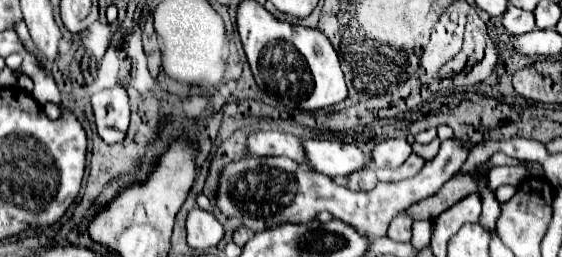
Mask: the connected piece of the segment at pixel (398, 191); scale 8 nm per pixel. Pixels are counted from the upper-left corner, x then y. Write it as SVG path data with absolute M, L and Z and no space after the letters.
M455 138L441 142L439 154L429 160L423 170L415 178L407 178L403 182L379 182L369 192L353 192L339 184L335 184L325 174L311 170L307 164L295 162L285 156L251 156L245 154L237 162L229 162L219 176L217 182L217 208L235 218L241 226L251 232L263 232L267 228L275 228L287 222L309 222L323 210L331 212L337 220L355 226L359 234L371 236L387 236L387 228L391 220L403 212L407 206L433 196L453 174L461 170L467 160L467 150L457 144Z

